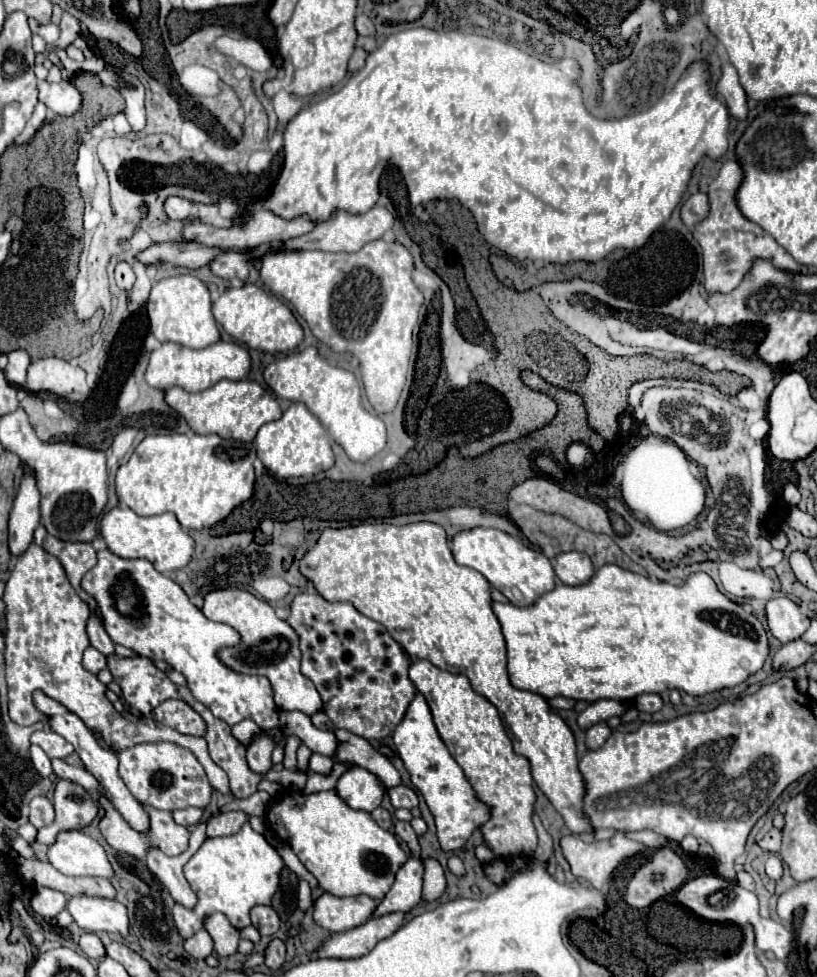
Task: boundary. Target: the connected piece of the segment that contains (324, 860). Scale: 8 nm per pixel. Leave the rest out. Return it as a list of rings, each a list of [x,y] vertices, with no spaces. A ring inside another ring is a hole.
[[[335,789],[321,793],[283,791],[275,799],[273,809],[267,811],[267,825],[293,849],[307,871],[319,881],[319,887],[335,897],[369,895],[383,899],[395,881],[399,865],[409,859],[395,835],[381,829],[369,813],[349,809]]]

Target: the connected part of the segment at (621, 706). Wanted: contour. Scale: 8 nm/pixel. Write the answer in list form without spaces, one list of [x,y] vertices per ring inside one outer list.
[[[601,699],[591,703],[579,717],[577,717],[577,725],[579,729],[587,731],[589,727],[593,727],[595,723],[607,721],[611,717],[619,717],[623,715],[627,709],[627,705],[623,701],[615,701],[615,699]]]

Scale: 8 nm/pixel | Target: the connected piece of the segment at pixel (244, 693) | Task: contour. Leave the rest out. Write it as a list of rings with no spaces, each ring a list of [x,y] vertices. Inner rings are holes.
[[[101,549],[97,551],[97,565],[85,573],[81,587],[97,601],[105,631],[109,633],[113,643],[121,643],[133,649],[135,653],[145,655],[153,661],[165,659],[175,671],[187,677],[193,697],[201,701],[205,707],[209,707],[217,719],[223,719],[225,723],[229,723],[229,726],[244,719],[251,719],[261,729],[279,727],[280,709],[273,703],[269,681],[257,675],[239,675],[217,659],[217,649],[239,643],[239,633],[225,623],[209,621],[195,605],[189,603],[189,597],[185,595],[185,591],[175,581],[171,581],[167,575],[155,571],[155,567],[147,559],[123,559],[111,553],[109,549]]]

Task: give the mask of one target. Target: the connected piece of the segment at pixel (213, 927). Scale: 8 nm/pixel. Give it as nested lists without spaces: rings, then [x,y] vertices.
[[[213,913],[203,919],[205,931],[213,937],[215,951],[221,957],[227,957],[237,952],[239,945],[239,929],[229,925],[229,919],[223,913]]]

